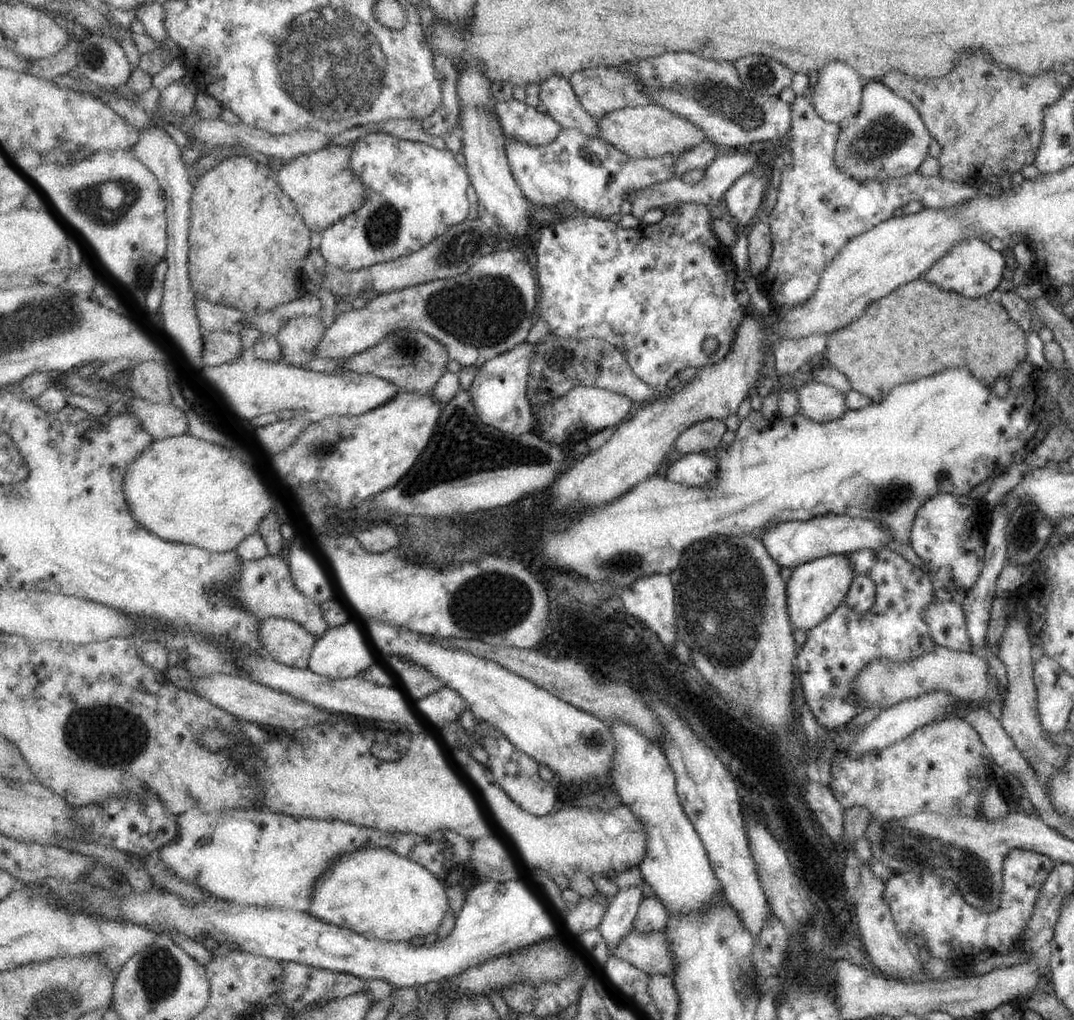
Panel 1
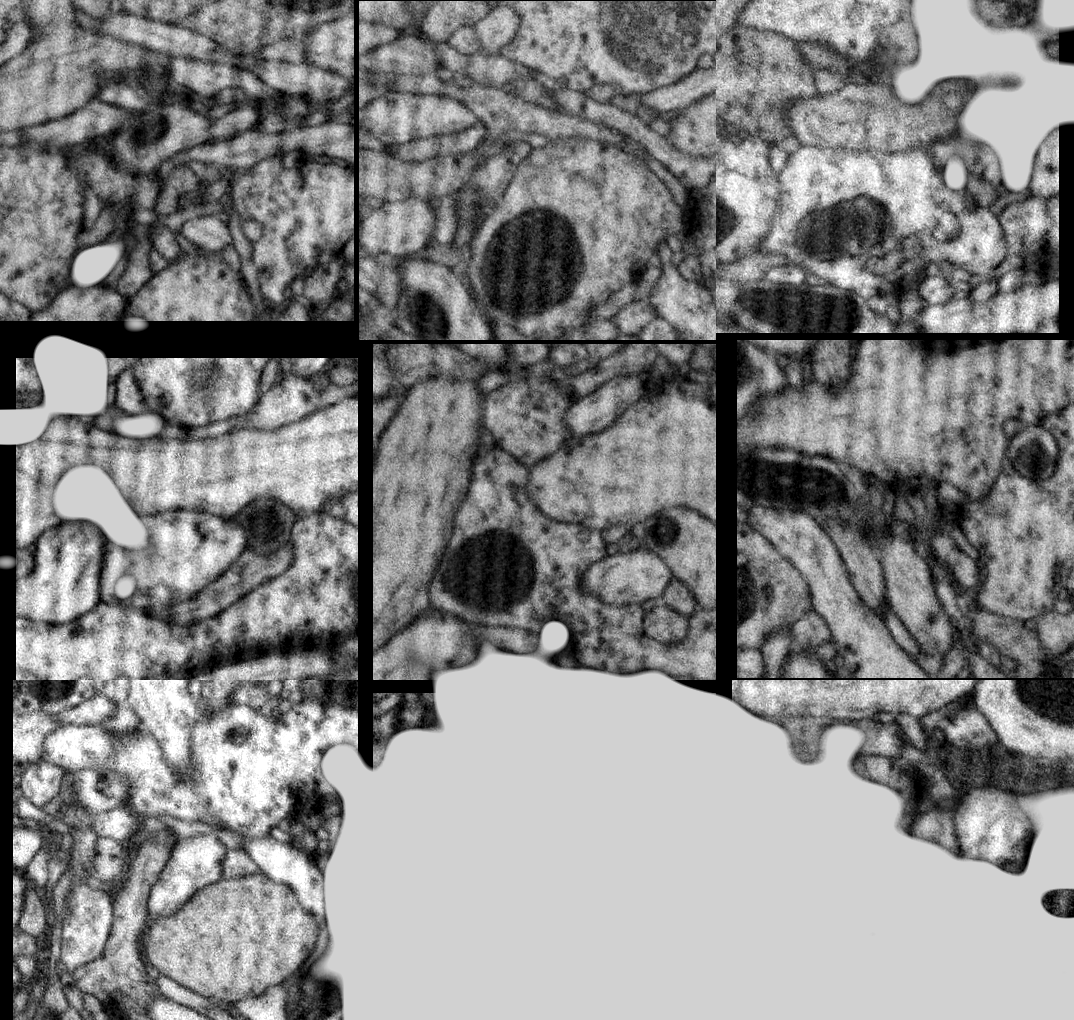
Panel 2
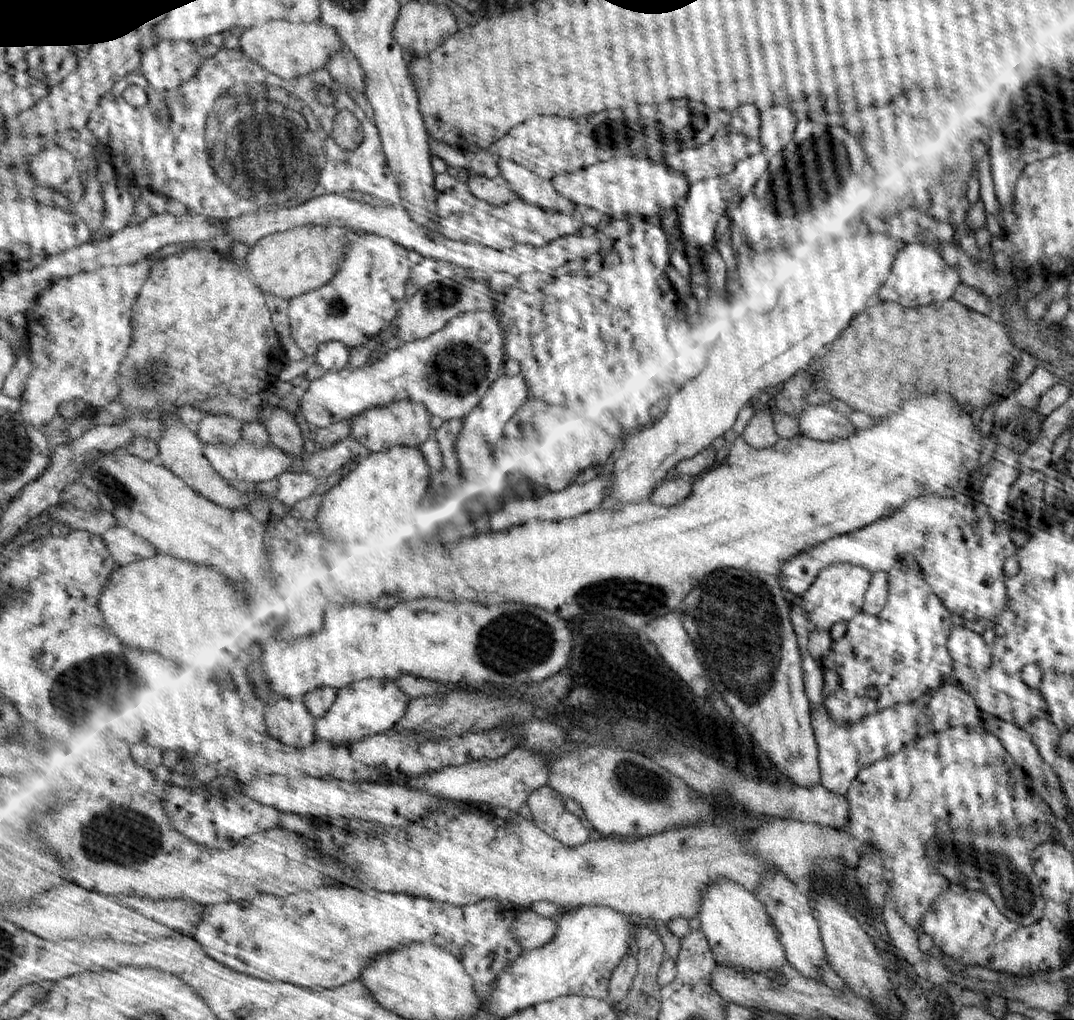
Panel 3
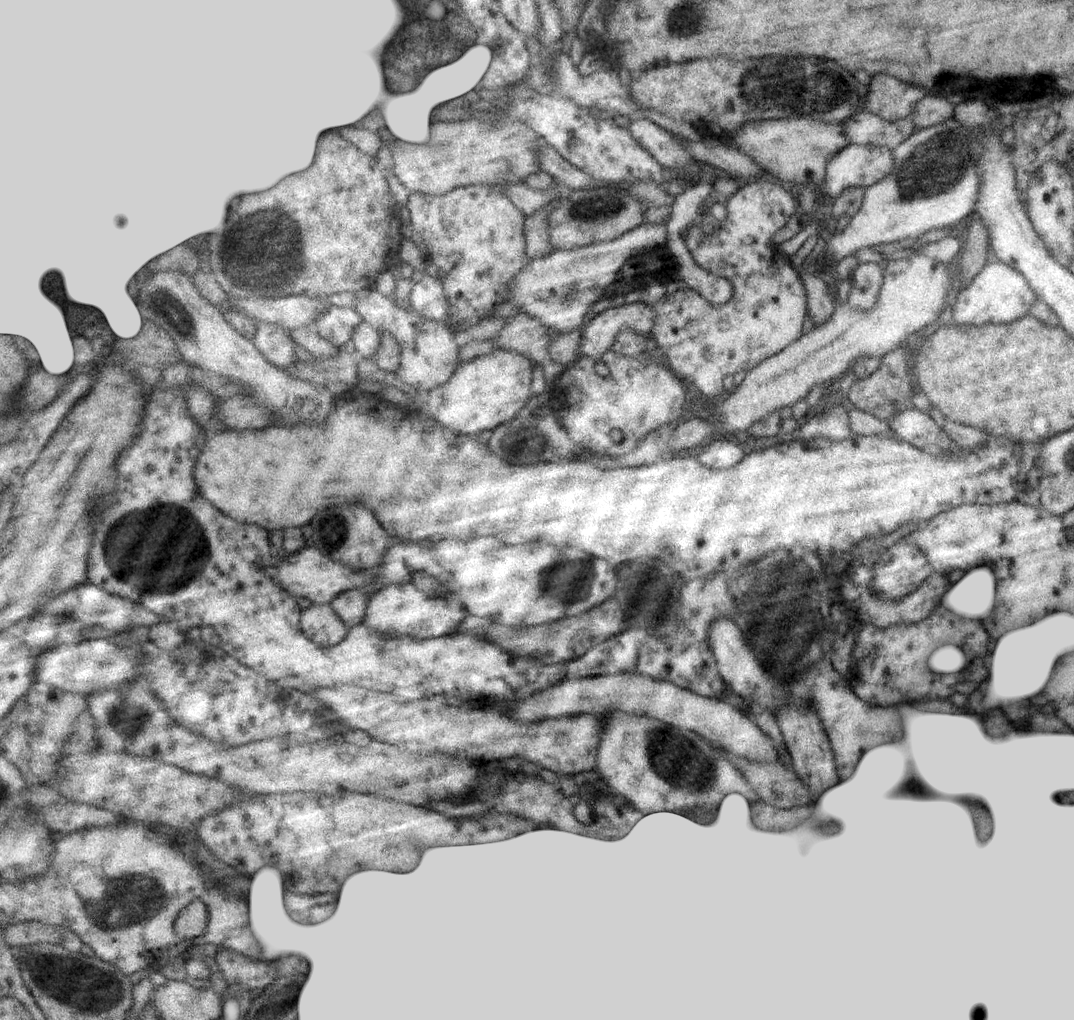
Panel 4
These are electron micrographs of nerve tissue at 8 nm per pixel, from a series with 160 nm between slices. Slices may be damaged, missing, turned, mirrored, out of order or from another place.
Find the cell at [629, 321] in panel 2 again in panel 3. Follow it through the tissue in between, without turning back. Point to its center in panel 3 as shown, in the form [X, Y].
[214, 428]

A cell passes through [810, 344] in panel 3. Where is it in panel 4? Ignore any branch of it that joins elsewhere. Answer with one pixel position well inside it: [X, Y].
[912, 289]

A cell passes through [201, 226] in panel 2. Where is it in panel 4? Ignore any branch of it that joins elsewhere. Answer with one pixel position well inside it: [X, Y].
[601, 335]

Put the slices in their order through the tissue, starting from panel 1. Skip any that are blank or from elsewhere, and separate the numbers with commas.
1, 3, 4, 2

